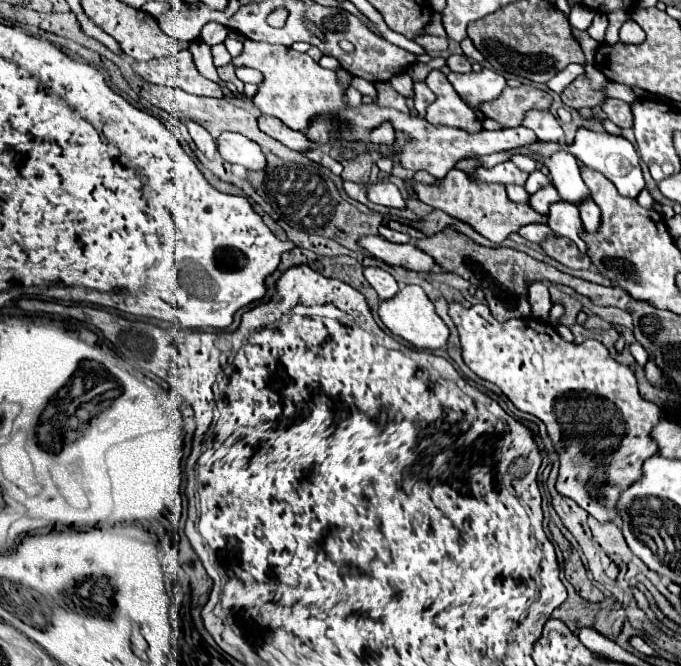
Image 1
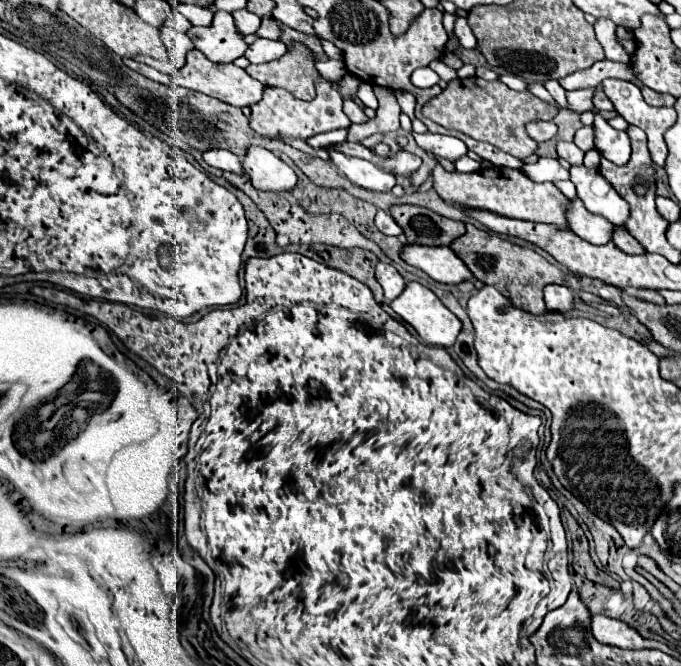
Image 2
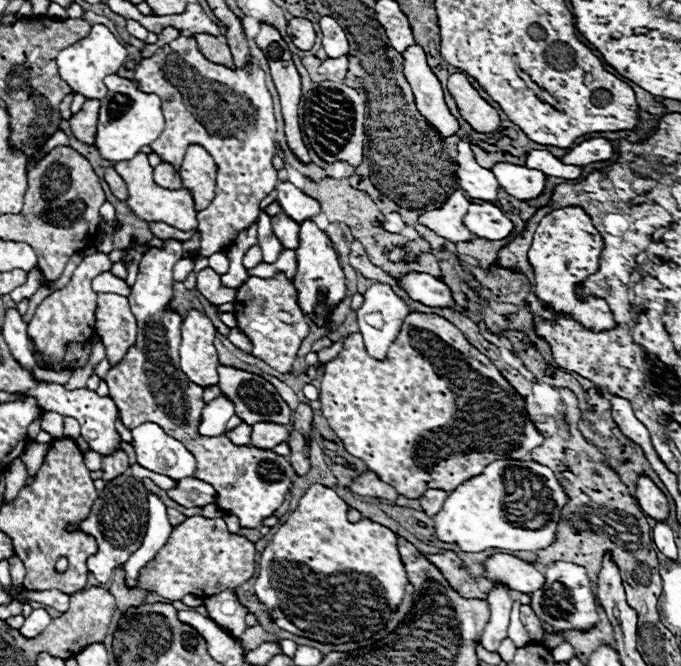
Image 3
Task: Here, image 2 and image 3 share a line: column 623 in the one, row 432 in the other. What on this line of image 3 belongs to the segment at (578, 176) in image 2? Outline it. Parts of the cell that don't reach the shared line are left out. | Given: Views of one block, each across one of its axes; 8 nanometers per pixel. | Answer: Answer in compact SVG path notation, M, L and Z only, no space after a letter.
M220 394L218 398L214 398L204 406L198 432L202 436L222 436L226 432L224 426L230 420L230 416L234 416L234 406L224 394Z

